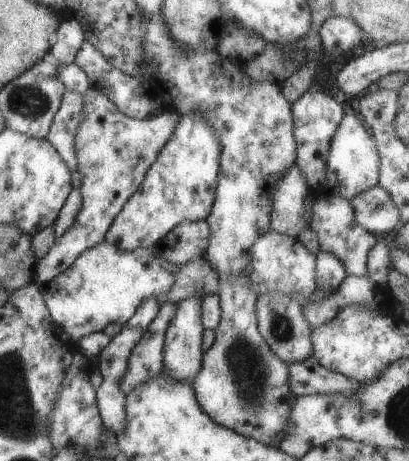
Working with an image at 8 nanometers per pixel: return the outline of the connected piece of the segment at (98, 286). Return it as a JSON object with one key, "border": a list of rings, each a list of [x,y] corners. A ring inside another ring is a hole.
{"border":[[[103,240],[85,249],[63,272],[39,287],[40,300],[47,305],[50,315],[74,342],[91,333],[101,332],[112,322],[124,325],[135,314],[143,299],[151,295],[160,297],[171,290],[177,266],[161,257],[155,257],[152,247],[124,251]]]}

